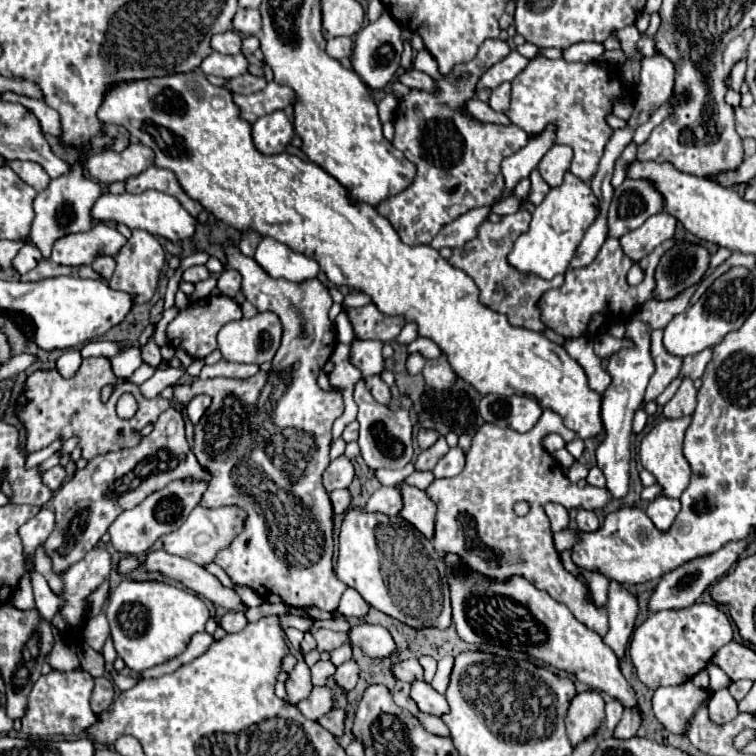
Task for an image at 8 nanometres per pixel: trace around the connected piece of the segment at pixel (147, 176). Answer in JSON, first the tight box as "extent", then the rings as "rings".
{"extent":[126,167,202,217],"rings":[[[148,167],[146,171],[142,171],[138,177],[132,177],[126,181],[126,189],[130,193],[144,193],[146,189],[156,189],[162,193],[168,193],[172,197],[176,197],[182,207],[196,217],[202,211],[202,205],[194,199],[190,199],[186,195],[186,191],[178,185],[178,179],[174,177],[174,173],[170,173],[168,169],[160,169],[160,167]]]}

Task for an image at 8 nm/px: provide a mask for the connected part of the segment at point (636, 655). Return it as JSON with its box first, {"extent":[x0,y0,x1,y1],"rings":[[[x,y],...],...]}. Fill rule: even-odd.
{"extent":[630,603,734,689],"rings":[[[696,603],[682,611],[660,611],[650,615],[636,631],[630,643],[630,657],[640,681],[652,689],[662,685],[680,685],[700,673],[712,655],[734,639],[730,619],[722,609],[708,603]]]}

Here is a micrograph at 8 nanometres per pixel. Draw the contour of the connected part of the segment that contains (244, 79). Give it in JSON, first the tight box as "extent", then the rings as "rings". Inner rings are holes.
{"extent":[224,73,266,95],"rings":[[[250,73],[240,75],[238,79],[234,77],[234,79],[230,79],[230,81],[224,85],[226,91],[230,91],[230,93],[240,93],[240,95],[256,93],[256,91],[260,91],[260,89],[264,89],[264,87],[266,87],[266,79],[264,79],[264,77],[254,77],[254,75],[250,75]]]}

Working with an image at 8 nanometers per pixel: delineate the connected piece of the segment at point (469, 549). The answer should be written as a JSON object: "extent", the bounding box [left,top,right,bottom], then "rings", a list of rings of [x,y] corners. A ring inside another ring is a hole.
{"extent":[426,409,610,635],"rings":[[[544,409],[540,421],[528,433],[484,423],[472,437],[472,447],[466,451],[464,471],[450,479],[434,479],[426,489],[426,495],[438,509],[432,545],[440,557],[444,557],[446,551],[456,553],[464,565],[492,579],[506,579],[510,575],[526,577],[538,589],[548,591],[550,597],[568,605],[574,617],[588,629],[604,635],[608,631],[606,607],[596,609],[594,603],[586,603],[586,585],[562,567],[554,551],[550,521],[542,507],[552,501],[564,507],[600,509],[608,503],[610,491],[606,487],[580,489],[572,483],[558,461],[542,447],[546,433],[558,433],[568,439],[576,437],[550,409]],[[516,501],[530,503],[530,511],[524,517],[514,513]]]}

